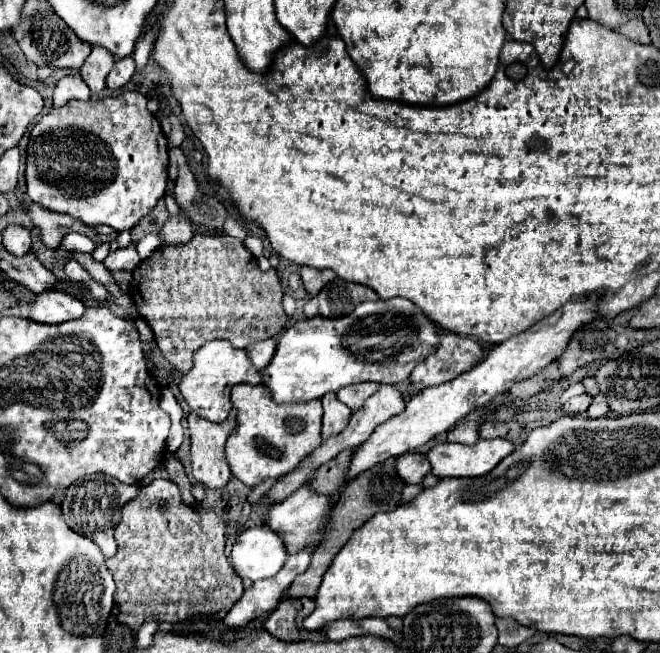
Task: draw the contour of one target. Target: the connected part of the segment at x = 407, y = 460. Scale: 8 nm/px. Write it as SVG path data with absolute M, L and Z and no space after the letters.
M408 452L396 458L396 474L400 474L402 482L406 484L420 484L428 472L430 472L430 464L422 454Z

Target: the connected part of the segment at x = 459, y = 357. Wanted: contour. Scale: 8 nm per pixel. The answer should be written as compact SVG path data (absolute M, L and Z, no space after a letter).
M442 332L442 340L436 352L420 362L416 370L412 370L408 398L416 396L428 386L442 384L446 380L452 380L460 372L470 370L482 360L482 356L484 348L476 340L452 332Z

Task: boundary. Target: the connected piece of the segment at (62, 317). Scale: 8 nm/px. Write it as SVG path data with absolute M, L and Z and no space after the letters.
M48 290L40 292L30 302L30 316L34 322L40 324L62 324L66 320L80 318L84 314L84 304L68 294Z

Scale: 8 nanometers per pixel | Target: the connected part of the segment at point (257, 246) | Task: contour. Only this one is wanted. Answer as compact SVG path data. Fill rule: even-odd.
M252 234L252 236L248 236L246 240L244 240L244 244L246 244L246 248L258 258L258 256L262 256L262 250L264 250L264 242L262 242L262 238L258 236L258 234Z

